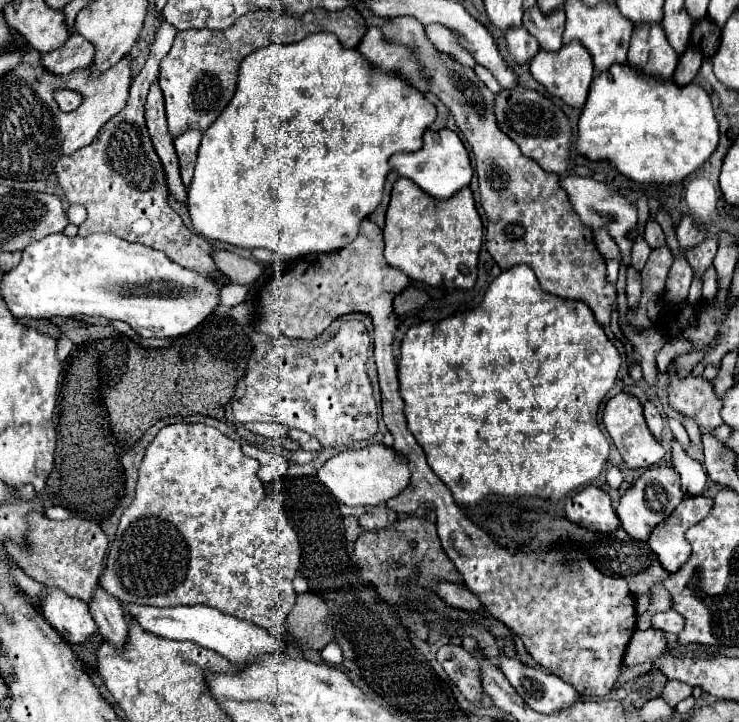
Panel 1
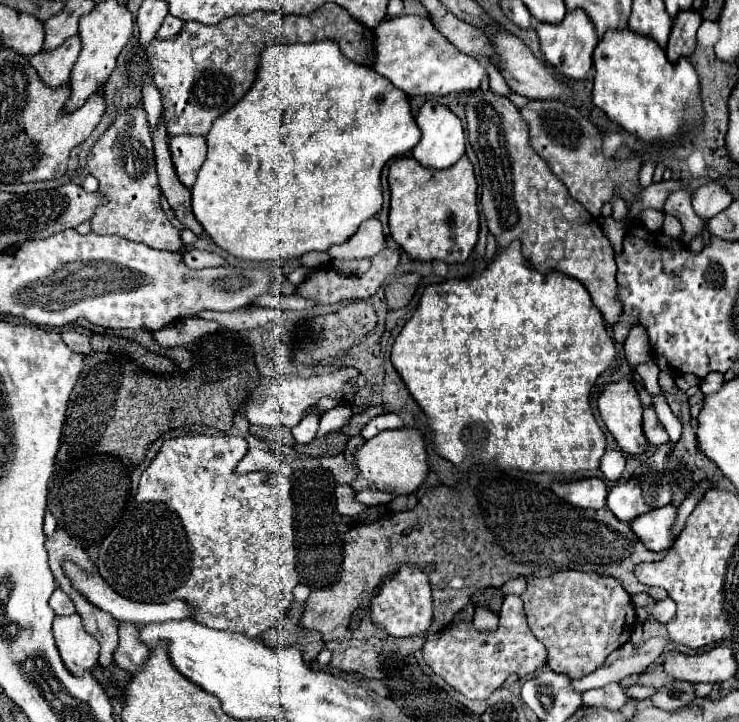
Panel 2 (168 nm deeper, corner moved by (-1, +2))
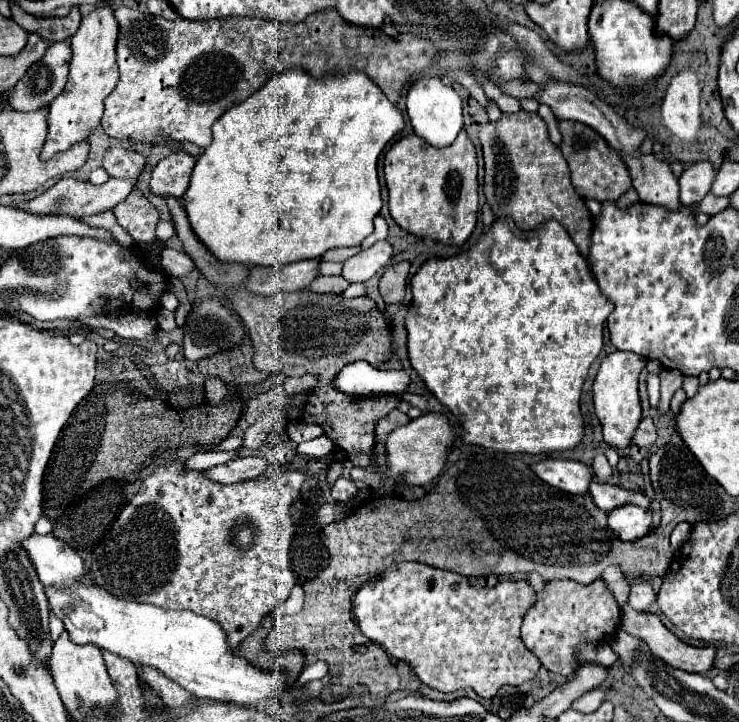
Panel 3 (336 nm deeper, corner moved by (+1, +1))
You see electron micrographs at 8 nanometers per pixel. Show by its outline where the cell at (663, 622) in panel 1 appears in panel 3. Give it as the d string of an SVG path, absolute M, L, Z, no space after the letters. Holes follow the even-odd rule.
M632 581L630 583L630 599L628 599L628 603L636 611L648 611L654 601L656 601L656 593L652 591L652 585L648 581Z

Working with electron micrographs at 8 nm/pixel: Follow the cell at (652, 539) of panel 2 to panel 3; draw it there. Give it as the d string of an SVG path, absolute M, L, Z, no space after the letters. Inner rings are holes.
M622 505L622 509L608 513L608 527L622 537L622 541L636 541L644 537L650 531L650 523L652 513L636 505Z

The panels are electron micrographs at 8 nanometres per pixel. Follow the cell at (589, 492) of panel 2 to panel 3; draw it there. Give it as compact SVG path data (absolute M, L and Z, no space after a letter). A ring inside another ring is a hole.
M544 459L538 463L532 463L532 469L542 481L566 493L586 493L592 481L590 469L580 461Z

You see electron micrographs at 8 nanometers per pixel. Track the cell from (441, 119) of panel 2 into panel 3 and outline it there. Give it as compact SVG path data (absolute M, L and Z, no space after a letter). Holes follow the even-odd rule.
M440 77L416 79L408 89L406 107L408 107L408 117L412 121L414 133L434 147L450 145L462 129L462 99L454 91L454 87L442 83Z

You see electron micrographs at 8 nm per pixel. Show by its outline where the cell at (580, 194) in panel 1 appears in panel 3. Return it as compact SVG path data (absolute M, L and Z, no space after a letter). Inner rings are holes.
M698 161L690 165L680 177L680 201L684 205L696 205L710 191L716 177L716 167L710 161Z

